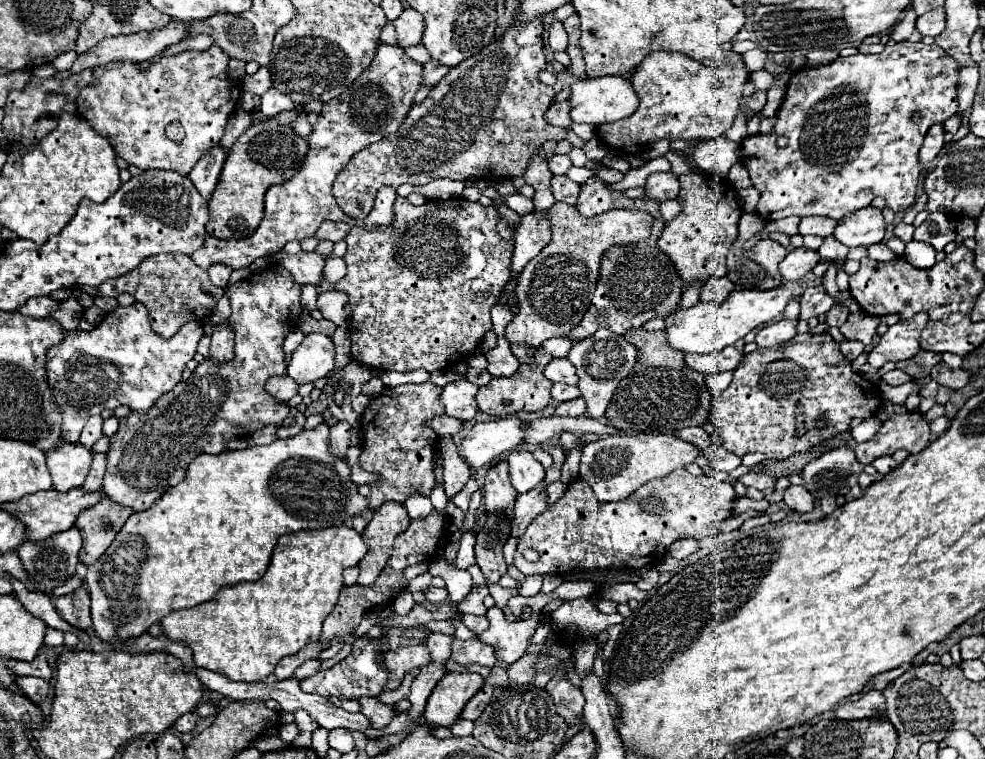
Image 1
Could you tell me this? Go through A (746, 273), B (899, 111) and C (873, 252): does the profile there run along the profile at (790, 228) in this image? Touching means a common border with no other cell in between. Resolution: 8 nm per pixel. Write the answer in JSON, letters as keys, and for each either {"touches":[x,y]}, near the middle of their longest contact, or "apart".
{"A":{"touches":[758,242]},"B":{"touches":[784,218]},"C":"apart"}

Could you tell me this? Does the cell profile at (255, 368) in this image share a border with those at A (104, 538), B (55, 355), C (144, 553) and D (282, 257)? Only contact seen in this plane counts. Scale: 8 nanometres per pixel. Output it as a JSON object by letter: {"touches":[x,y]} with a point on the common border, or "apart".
{"A":{"touches":[120,503]},"B":{"touches":[158,399]},"C":{"touches":[182,479]},"D":{"touches":[288,272]}}

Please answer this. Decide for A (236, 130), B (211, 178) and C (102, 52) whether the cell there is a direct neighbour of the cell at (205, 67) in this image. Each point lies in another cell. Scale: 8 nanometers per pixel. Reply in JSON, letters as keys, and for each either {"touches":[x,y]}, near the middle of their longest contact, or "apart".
{"A":{"touches":[226,125]},"B":{"touches":[200,158]},"C":{"touches":[114,61]}}

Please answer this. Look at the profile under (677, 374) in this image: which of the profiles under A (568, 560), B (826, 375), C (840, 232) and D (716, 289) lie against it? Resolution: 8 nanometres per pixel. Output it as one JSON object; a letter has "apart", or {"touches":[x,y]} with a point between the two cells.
{"A":"apart","B":{"touches":[710,409]},"C":"apart","D":"apart"}

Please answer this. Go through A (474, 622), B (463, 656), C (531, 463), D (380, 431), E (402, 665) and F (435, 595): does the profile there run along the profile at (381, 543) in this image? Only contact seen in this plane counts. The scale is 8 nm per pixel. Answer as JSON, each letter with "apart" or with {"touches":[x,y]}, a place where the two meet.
{"A":"apart","B":"apart","C":"apart","D":{"touches":[385,502]},"E":"apart","F":"apart"}

